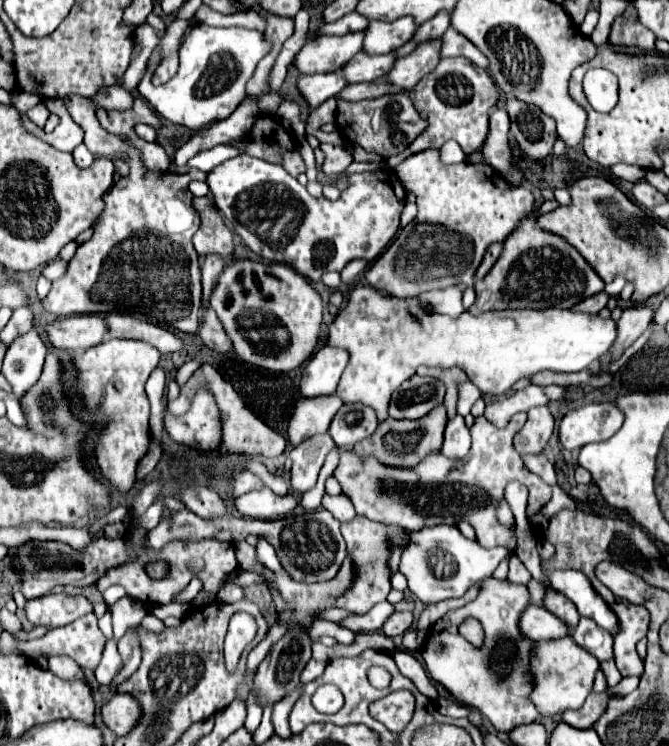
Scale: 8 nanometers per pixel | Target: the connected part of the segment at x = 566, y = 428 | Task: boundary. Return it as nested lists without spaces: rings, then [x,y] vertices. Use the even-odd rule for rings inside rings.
[[[589,403],[571,409],[559,425],[559,441],[567,451],[587,443],[605,441],[623,425],[623,415],[613,403]]]

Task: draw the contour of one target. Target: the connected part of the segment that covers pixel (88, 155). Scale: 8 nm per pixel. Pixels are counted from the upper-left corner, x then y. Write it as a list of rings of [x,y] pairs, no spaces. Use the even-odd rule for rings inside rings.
[[[79,145],[79,147],[73,151],[73,157],[75,157],[75,163],[77,163],[79,167],[89,167],[89,165],[93,163],[93,159],[95,159],[95,155],[93,155],[85,145]]]

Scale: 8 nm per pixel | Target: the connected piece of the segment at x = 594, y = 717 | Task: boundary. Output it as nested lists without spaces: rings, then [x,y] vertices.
[[[591,693],[587,697],[587,701],[583,703],[583,707],[573,709],[573,711],[565,711],[563,721],[577,727],[577,729],[589,729],[599,721],[601,713],[605,713],[607,701],[609,701],[607,693]]]

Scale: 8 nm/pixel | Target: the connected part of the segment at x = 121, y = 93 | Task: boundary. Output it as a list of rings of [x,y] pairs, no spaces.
[[[109,89],[107,95],[95,95],[93,97],[97,101],[97,107],[103,107],[103,109],[127,109],[131,103],[133,103],[133,95],[125,89]]]

